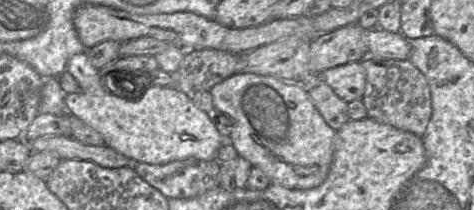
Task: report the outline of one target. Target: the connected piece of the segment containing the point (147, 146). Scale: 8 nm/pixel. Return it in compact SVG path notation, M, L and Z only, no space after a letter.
M86 52L73 55L67 63L66 71L81 88L79 93L65 95L67 112L99 132L104 138L104 145L128 157L132 162L161 165L186 159L213 160L217 159L219 148L229 141L229 138L218 132L207 114L187 94L173 87L151 84L139 95L111 94L103 87L99 70L91 64Z

